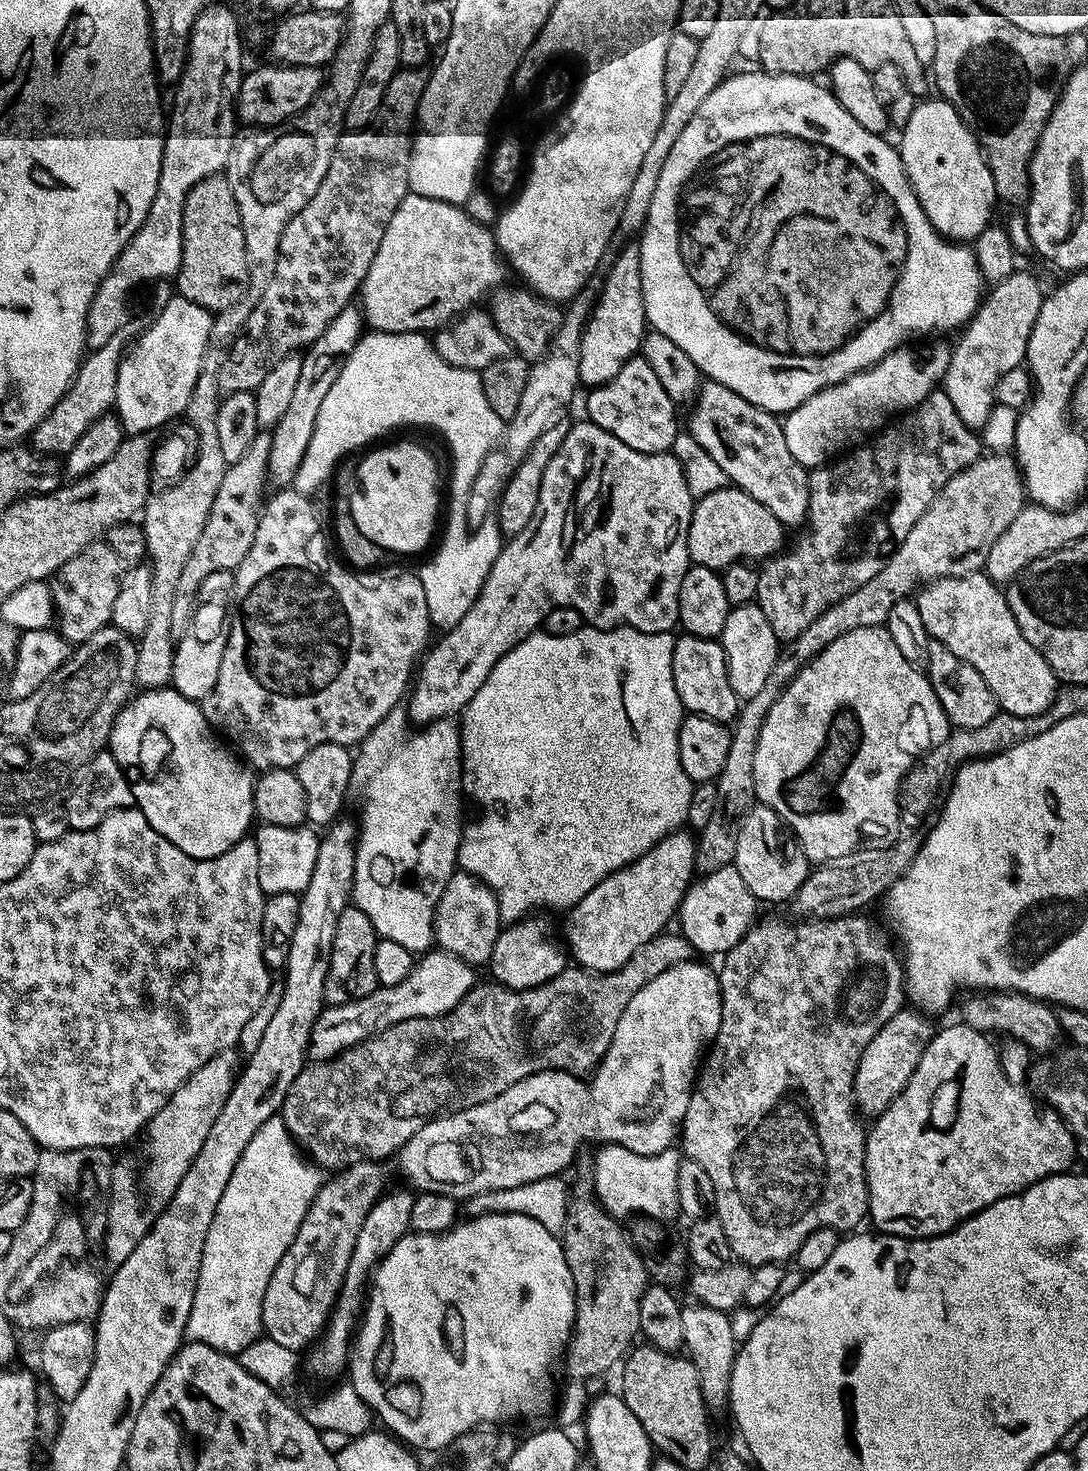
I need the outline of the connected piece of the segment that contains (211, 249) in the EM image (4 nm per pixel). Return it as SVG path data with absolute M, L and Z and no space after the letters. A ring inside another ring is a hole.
M224 174L202 178L186 194L186 202L182 212L182 266L174 277L175 291L190 302L198 302L213 314L226 310L246 294L246 286L250 282L250 270L246 262L246 238L242 234L242 218L238 214L238 202L234 202L232 187Z

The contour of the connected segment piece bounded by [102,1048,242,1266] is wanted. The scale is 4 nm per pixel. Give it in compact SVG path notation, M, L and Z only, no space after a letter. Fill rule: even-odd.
M227 1048L206 1066L194 1070L174 1094L154 1114L142 1132L144 1140L144 1160L140 1172L128 1164L117 1163L112 1170L112 1190L108 1202L108 1229L104 1231L102 1249L104 1256L112 1266L126 1262L130 1254L134 1254L134 1246L142 1242L142 1238L152 1228L152 1224L161 1210L170 1202L174 1190L178 1190L178 1182L186 1170L190 1170L190 1162L198 1158L198 1150L202 1150L202 1142L206 1142L206 1134L210 1134L210 1126L214 1126L214 1118L226 1106L226 1098L230 1098L230 1090L236 1084L237 1075L242 1067L242 1056L239 1051Z

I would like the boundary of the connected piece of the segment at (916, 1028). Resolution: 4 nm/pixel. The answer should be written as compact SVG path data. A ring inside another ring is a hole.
M905 1006L898 1014L894 1014L894 1018L890 1018L890 1022L886 1022L886 1026L882 1026L882 1030L878 1030L878 1034L874 1034L874 1038L870 1038L870 1046L862 1050L862 1058L856 1067L852 1091L852 1100L856 1103L857 1113L861 1117L880 1116L888 1109L890 1102L894 1102L894 1098L902 1094L906 1082L910 1082L922 1058L925 1038L933 1035L934 1027L932 1028L928 1020L931 1019L925 1013L915 1007Z

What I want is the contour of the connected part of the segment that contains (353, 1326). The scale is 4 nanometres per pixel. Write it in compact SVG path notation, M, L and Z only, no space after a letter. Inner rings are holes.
M389 1187L370 1206L370 1214L362 1221L358 1229L358 1239L354 1242L354 1254L350 1254L350 1266L346 1266L346 1278L340 1287L340 1296L336 1305L332 1307L332 1314L328 1318L328 1326L320 1333L319 1340L307 1349L308 1368L320 1380L332 1380L340 1371L347 1369L350 1364L350 1349L354 1343L357 1327L366 1303L366 1293L370 1277L382 1257L390 1254L399 1240L408 1235L412 1228L412 1215L416 1196L413 1189Z

